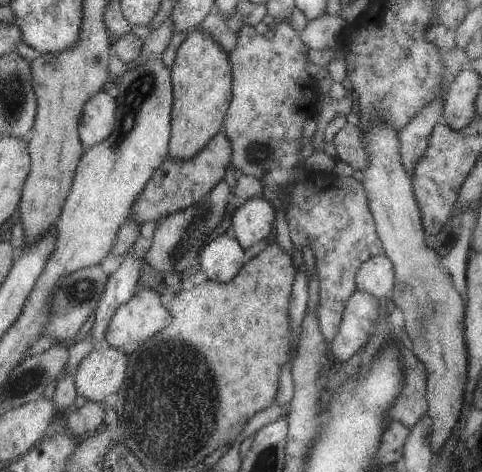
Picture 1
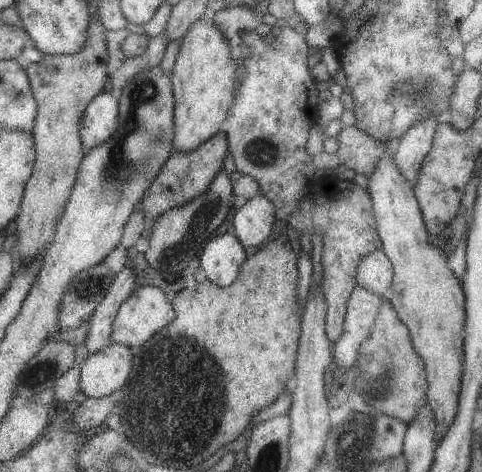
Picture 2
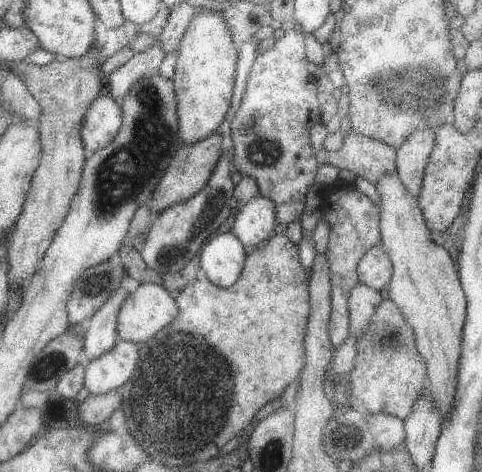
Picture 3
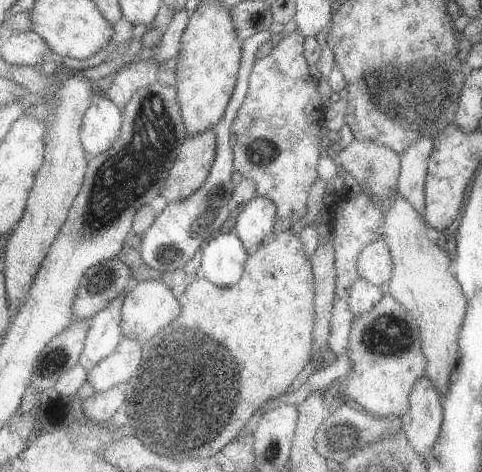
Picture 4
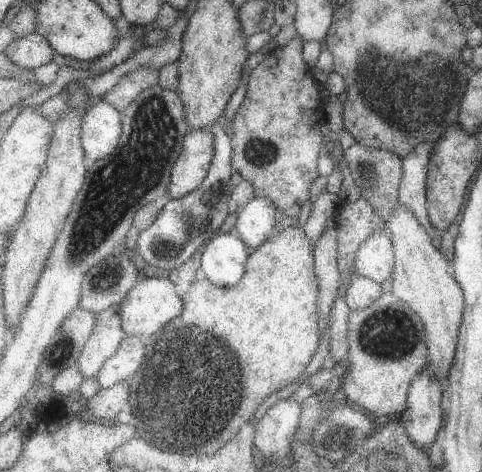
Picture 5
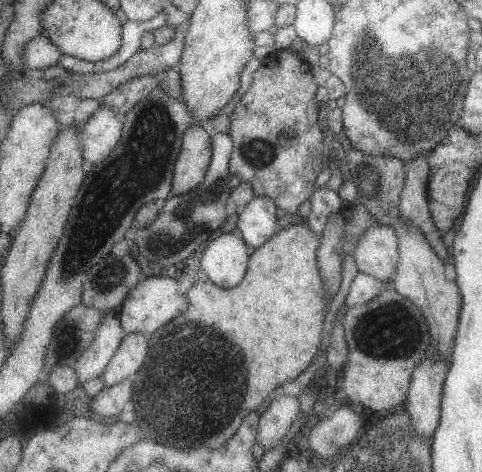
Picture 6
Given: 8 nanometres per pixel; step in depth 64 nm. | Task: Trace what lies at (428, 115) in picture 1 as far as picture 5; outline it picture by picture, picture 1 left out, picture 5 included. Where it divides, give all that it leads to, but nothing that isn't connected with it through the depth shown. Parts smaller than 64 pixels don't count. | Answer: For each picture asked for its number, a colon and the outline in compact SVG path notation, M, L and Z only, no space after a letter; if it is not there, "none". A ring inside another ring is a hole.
2: M429 116L425 120L419 120L417 124L413 124L405 132L405 136L401 136L399 146L393 154L395 168L409 182L411 188L415 188L417 176L421 172L421 164L423 164L425 156L429 154L429 150L433 146L433 136L435 136L437 122L441 122L439 116Z
3: M417 130L413 132L401 148L397 148L395 164L397 164L397 178L403 184L405 192L411 194L415 200L419 198L419 190L423 186L425 166L429 154L433 152L435 132L433 130Z
4: M417 138L399 154L399 180L395 184L397 194L401 194L401 198L407 200L421 218L425 214L425 176L431 150L433 138Z
5: M427 140L423 144L415 146L413 152L409 152L405 158L401 158L401 184L399 184L399 192L397 192L397 204L407 208L409 212L413 212L413 216L417 216L417 222L423 228L431 230L431 234L433 234L433 226L431 226L431 222L427 218L427 206L425 206L425 180L427 180L427 172L429 172L427 162L429 162L431 150L433 150L433 146Z

